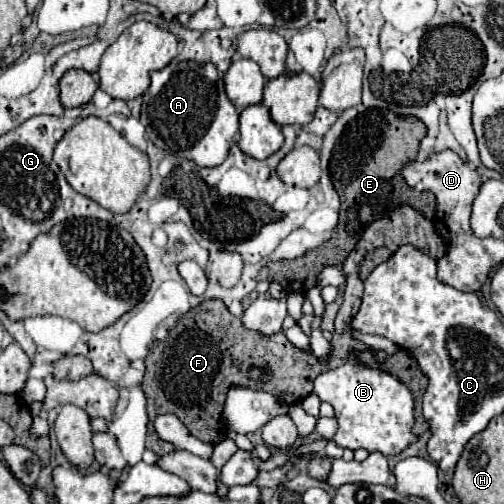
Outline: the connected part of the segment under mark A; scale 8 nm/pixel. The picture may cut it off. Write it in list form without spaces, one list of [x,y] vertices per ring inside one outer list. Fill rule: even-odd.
[[[181,62],[151,72],[151,86],[143,94],[141,124],[157,148],[193,160],[203,168],[213,168],[227,158],[231,140],[239,132],[239,114],[227,98],[213,64]]]

